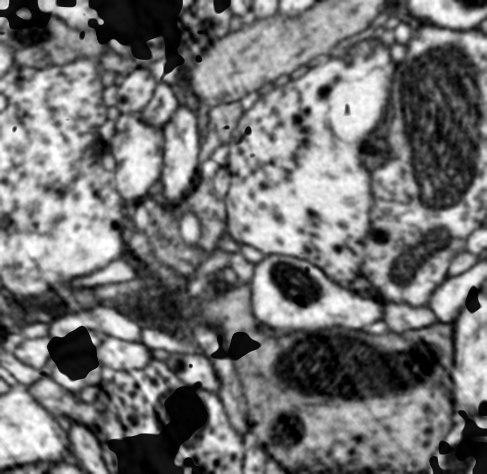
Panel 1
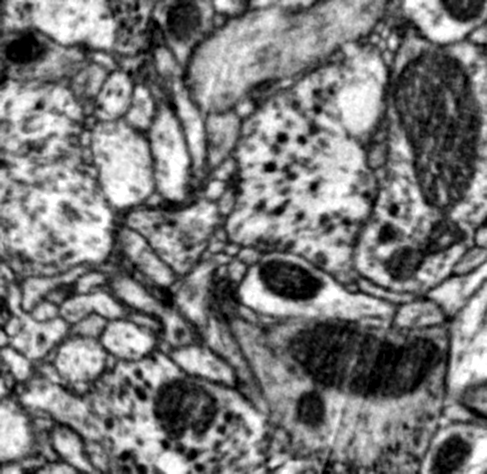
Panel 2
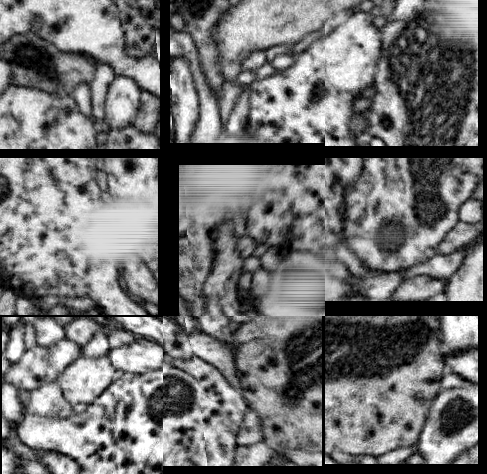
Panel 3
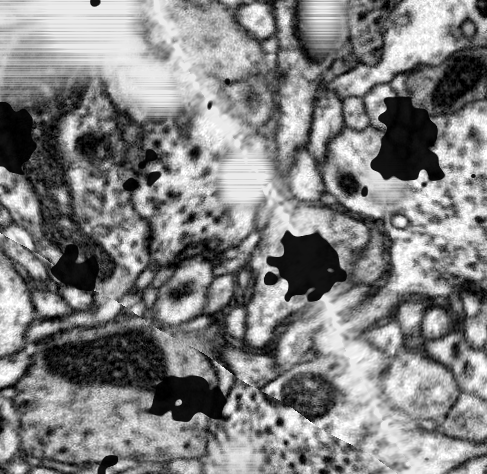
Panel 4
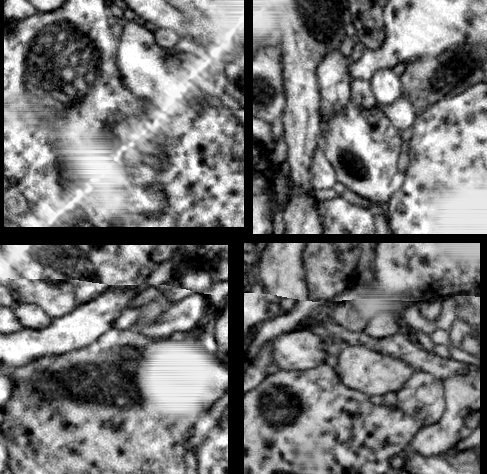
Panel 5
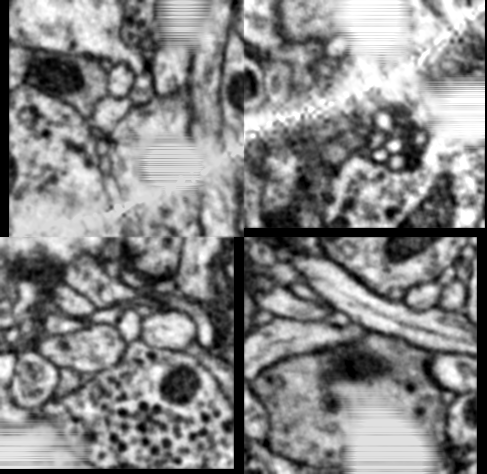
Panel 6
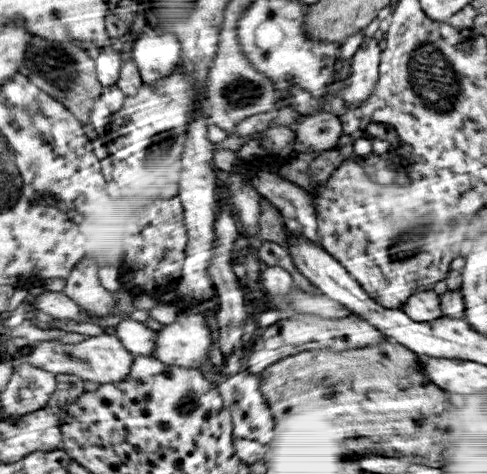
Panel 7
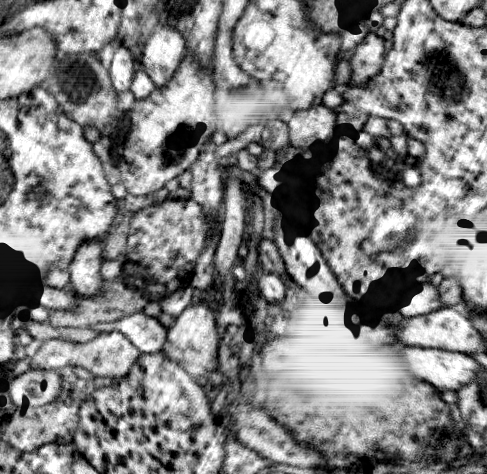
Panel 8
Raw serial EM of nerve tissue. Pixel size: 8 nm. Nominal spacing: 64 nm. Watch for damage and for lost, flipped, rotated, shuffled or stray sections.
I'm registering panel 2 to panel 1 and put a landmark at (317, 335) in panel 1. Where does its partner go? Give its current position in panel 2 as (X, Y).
(314, 325)

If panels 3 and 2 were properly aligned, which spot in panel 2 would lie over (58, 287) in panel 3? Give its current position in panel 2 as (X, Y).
(53, 267)

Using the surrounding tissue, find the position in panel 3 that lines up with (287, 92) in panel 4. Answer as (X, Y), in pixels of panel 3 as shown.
(220, 47)

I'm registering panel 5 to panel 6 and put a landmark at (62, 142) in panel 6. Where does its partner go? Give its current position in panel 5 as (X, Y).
(443, 142)

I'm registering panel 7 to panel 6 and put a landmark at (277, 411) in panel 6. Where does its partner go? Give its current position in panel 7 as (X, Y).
(275, 405)

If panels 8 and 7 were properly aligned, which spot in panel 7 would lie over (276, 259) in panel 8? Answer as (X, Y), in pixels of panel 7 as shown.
(281, 255)

